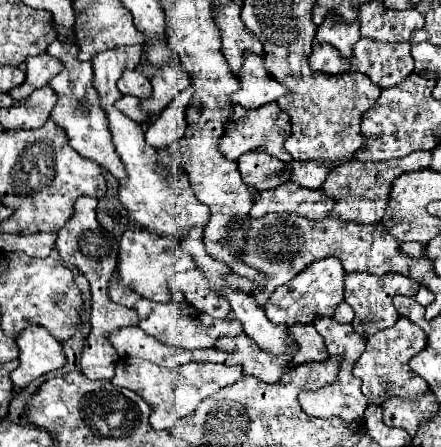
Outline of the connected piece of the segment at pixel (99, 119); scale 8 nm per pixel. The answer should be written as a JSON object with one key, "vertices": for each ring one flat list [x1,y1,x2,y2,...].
{"vertices":[[51,24,53,30,57,32,55,40,47,46,45,52,49,52,51,56,55,56,57,60,61,60,63,70,49,82,49,88,55,92,57,96,57,104,51,110,49,120,53,120,59,128,63,128,63,132,67,134,67,142,71,148,75,148,77,152,81,152,81,156,105,166,117,180,121,180,121,176,125,176,123,164,119,154,115,152,113,140,111,140,111,132,109,132,109,120,107,120,107,112,101,108,101,96,93,86,93,68,91,62,81,62,77,58,79,48,75,44,67,44,65,38,73,32,71,28,65,28,61,24]]}

